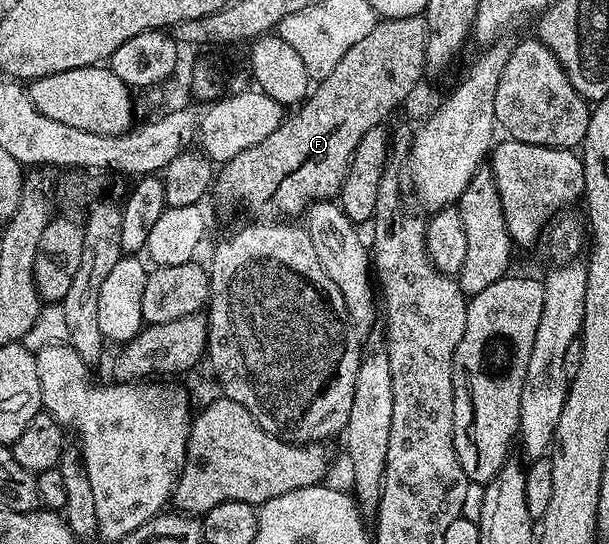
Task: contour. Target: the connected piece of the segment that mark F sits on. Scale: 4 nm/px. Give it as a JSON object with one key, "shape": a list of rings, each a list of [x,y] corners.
{"shape":[[[425,17],[379,20],[364,40],[352,44],[352,48],[344,52],[340,64],[311,89],[306,101],[272,132],[272,136],[221,163],[212,186],[213,193],[218,193],[226,206],[243,206],[254,220],[290,220],[295,217],[293,214],[301,215],[314,202],[333,199],[344,184],[344,176],[348,176],[356,144],[360,144],[364,132],[382,126],[385,118],[417,88],[422,73],[427,73],[427,44]]]}

